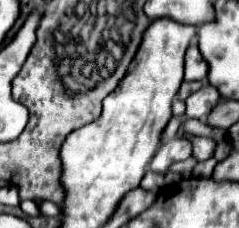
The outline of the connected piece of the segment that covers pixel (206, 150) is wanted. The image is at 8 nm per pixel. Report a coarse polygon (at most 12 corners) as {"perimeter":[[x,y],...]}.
{"perimeter":[[179,131],[183,139],[191,141],[197,161],[213,157],[215,141],[209,137]]}

